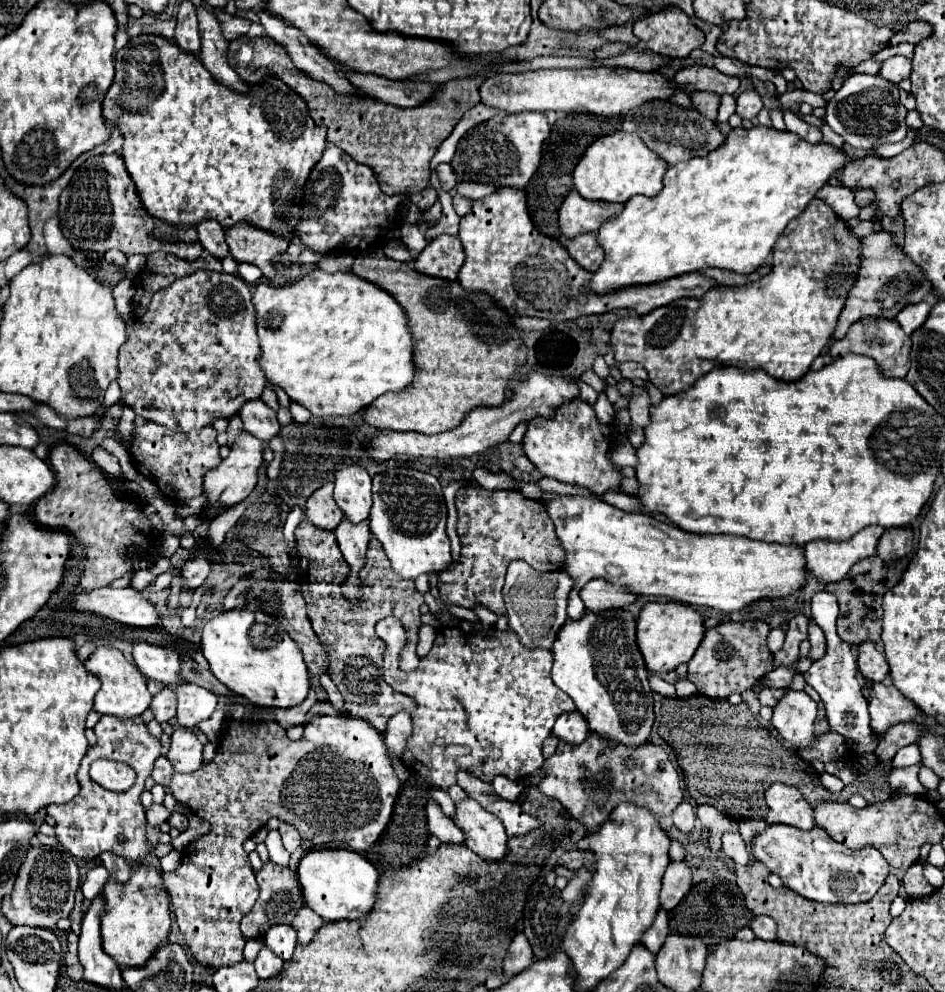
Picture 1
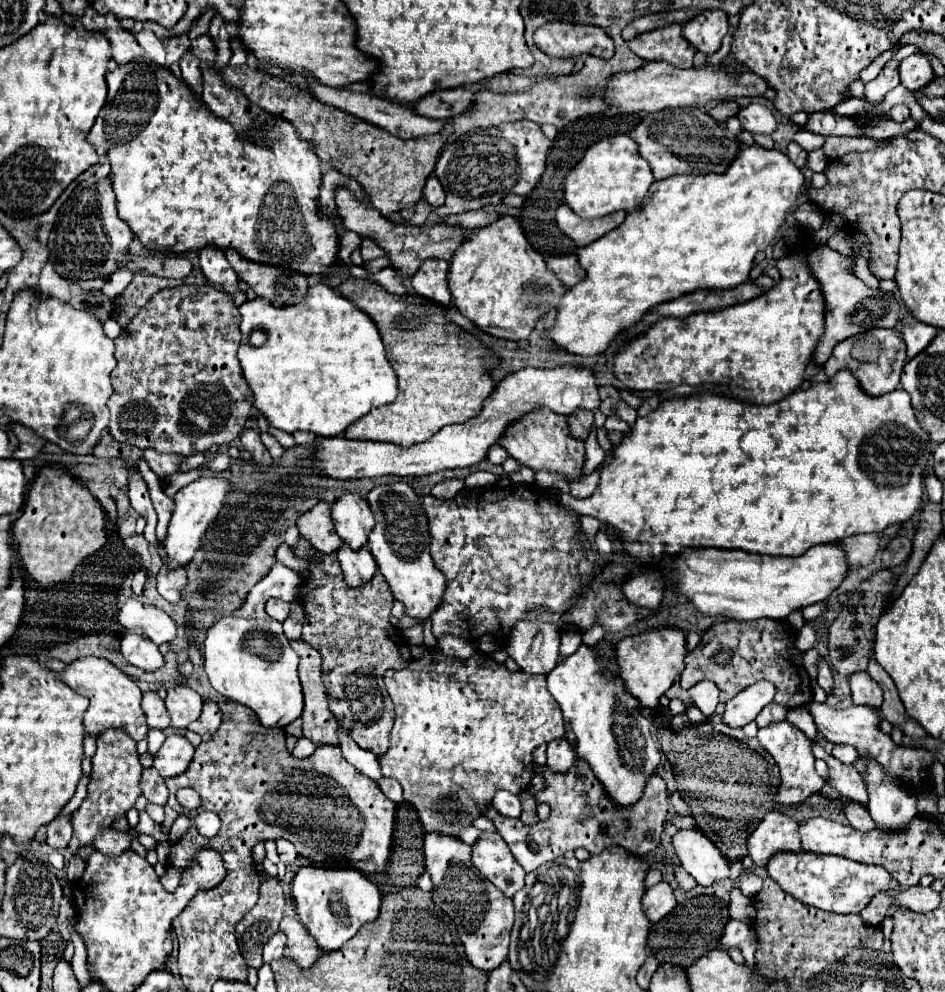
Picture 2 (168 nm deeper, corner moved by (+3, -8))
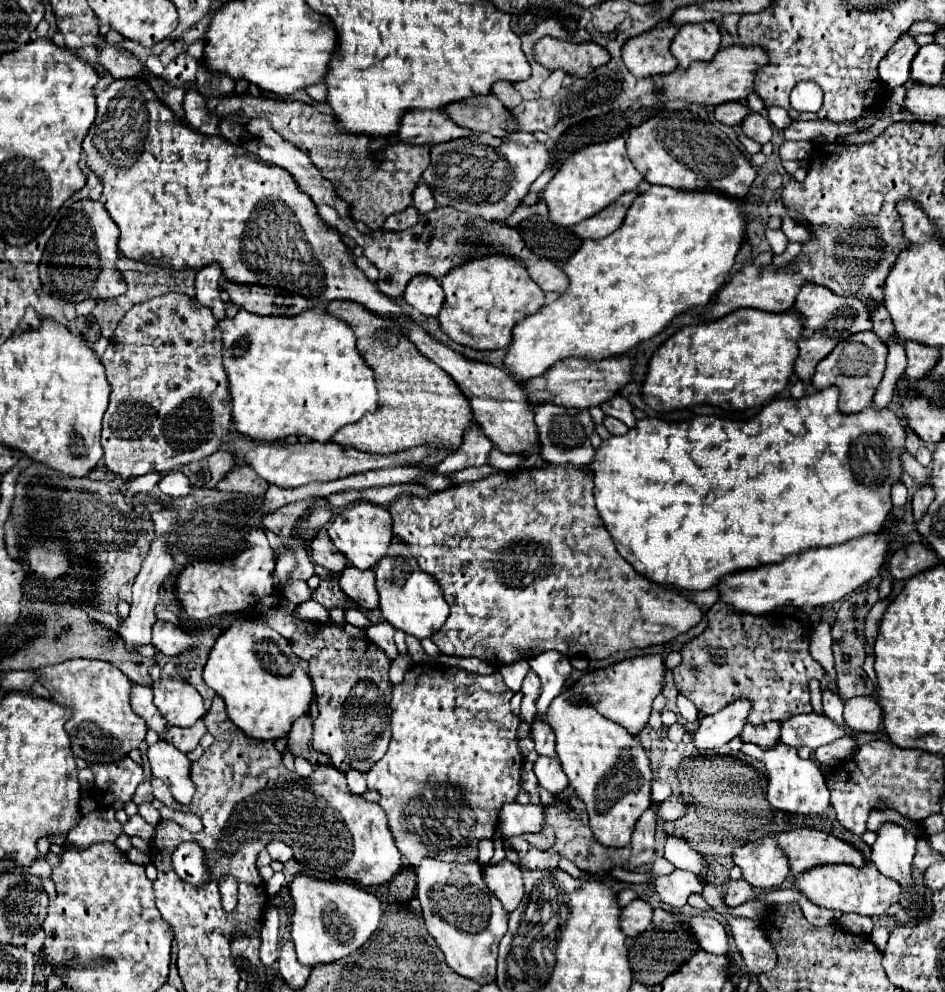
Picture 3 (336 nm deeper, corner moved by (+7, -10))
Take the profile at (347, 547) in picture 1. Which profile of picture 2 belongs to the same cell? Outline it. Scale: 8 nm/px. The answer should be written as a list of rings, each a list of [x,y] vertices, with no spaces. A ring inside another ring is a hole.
[[[341,544],[339,552],[335,552],[335,556],[343,568],[345,582],[351,588],[357,588],[357,586],[369,582],[377,570],[375,560],[373,560],[371,552],[367,552],[365,546],[359,552],[355,552],[353,548],[347,548],[347,544]]]

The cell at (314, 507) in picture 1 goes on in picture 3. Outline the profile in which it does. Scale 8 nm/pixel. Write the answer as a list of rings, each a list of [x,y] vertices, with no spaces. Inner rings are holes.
[[[319,532],[315,538],[313,538],[313,544],[311,544],[311,554],[309,558],[323,566],[331,576],[339,576],[341,570],[347,566],[347,558],[343,558],[343,554],[339,554],[331,542],[331,538],[327,536],[327,532]]]

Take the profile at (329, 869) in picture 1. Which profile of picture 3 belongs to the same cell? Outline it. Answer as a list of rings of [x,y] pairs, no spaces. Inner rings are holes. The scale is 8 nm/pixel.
[[[301,874],[291,882],[291,898],[295,902],[291,940],[295,944],[297,960],[305,966],[333,964],[353,954],[377,930],[383,914],[381,902],[351,882],[325,882]]]

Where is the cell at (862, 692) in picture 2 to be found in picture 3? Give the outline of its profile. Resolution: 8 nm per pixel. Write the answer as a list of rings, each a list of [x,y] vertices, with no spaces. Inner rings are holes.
[[[857,696],[845,702],[845,724],[851,732],[881,732],[881,708],[869,696]]]

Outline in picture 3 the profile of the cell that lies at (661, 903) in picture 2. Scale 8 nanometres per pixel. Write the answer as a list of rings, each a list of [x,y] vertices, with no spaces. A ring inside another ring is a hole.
[[[633,900],[627,908],[621,910],[619,916],[619,928],[627,938],[633,938],[651,926],[651,904],[645,900]]]

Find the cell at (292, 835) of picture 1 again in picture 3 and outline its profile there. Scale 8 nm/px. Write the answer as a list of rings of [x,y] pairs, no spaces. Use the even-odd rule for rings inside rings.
[[[275,840],[275,842],[271,842],[269,846],[267,846],[267,852],[271,854],[271,858],[273,860],[277,860],[277,862],[287,862],[287,860],[291,860],[293,858],[293,850],[285,844],[285,842],[279,842],[279,840]]]

